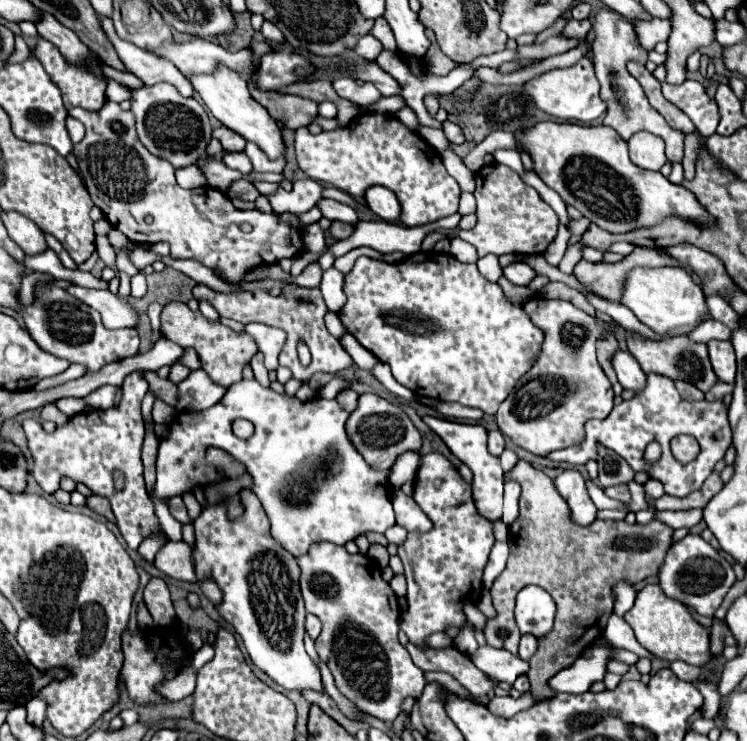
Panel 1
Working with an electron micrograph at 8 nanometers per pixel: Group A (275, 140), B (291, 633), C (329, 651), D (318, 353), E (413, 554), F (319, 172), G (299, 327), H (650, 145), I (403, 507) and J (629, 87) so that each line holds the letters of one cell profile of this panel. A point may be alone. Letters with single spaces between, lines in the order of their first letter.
A
B
C
D G
E
F
H
I
J

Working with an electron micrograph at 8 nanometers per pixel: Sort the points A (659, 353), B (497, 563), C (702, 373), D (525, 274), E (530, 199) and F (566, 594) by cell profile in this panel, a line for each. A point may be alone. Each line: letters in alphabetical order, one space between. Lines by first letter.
A C
B
D
E
F

